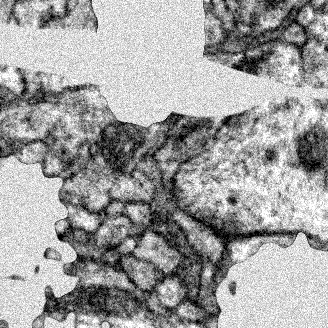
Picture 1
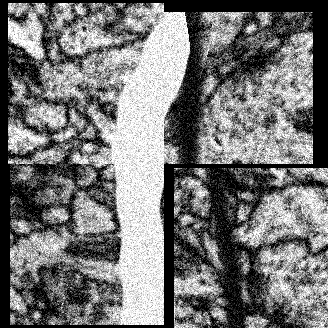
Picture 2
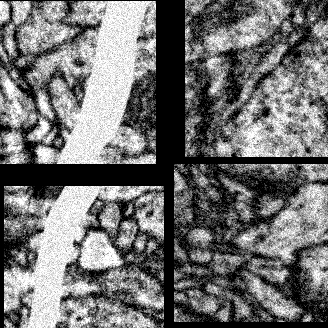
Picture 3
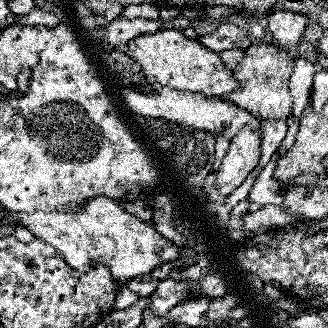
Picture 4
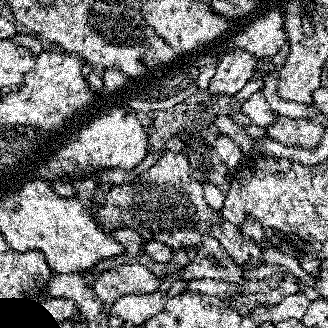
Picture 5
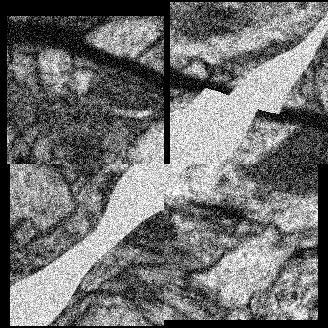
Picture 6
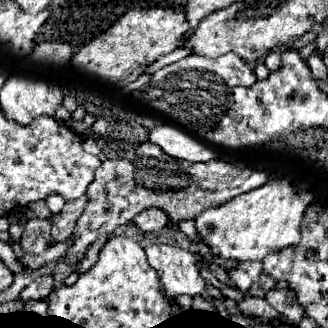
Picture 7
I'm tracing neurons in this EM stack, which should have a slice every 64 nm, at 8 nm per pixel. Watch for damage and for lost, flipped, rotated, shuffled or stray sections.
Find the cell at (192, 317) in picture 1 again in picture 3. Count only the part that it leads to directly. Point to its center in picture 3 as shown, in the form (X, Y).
(227, 263)

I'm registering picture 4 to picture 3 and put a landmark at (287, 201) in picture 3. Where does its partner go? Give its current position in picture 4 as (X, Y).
(127, 207)

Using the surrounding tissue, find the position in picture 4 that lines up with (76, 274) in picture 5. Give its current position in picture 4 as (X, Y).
(138, 288)

